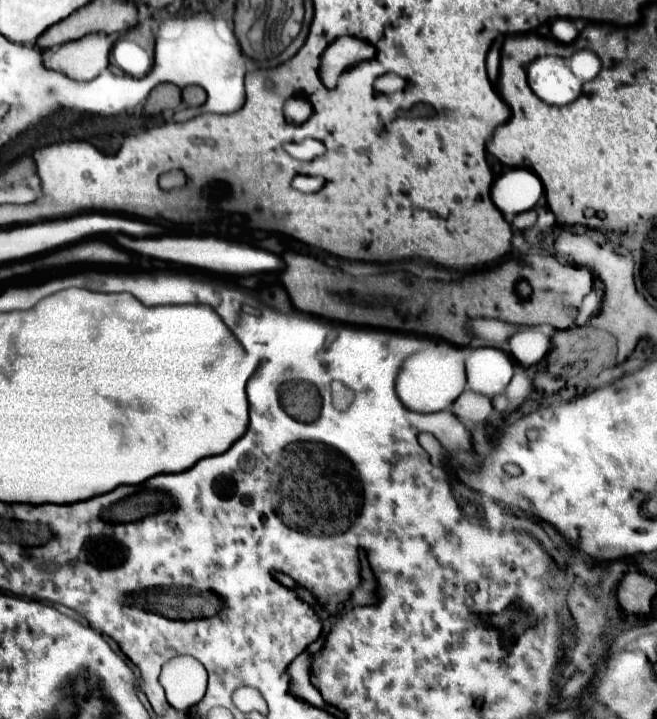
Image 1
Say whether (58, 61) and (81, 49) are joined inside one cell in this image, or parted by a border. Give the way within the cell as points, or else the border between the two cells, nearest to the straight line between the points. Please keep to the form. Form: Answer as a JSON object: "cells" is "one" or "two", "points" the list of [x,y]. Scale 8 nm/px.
{"cells":"one","points":[[69,59]]}

